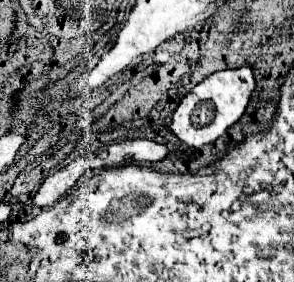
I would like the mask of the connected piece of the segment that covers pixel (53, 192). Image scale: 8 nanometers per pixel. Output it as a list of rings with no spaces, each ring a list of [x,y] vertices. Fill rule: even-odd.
[[[83,154],[83,156],[75,158],[65,168],[53,172],[51,176],[47,176],[43,180],[41,188],[33,196],[33,204],[41,206],[41,208],[53,206],[79,180],[79,176],[83,172],[87,172],[89,168],[99,168],[99,166],[105,166],[105,162],[101,160],[99,154]]]

